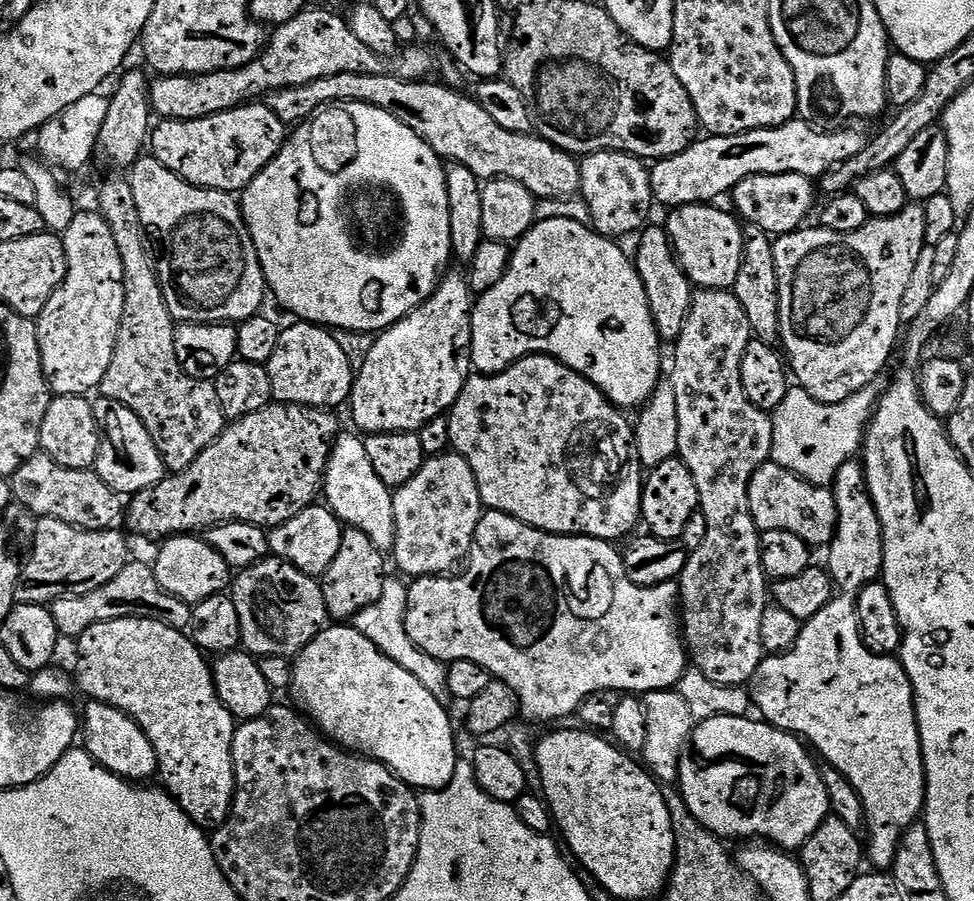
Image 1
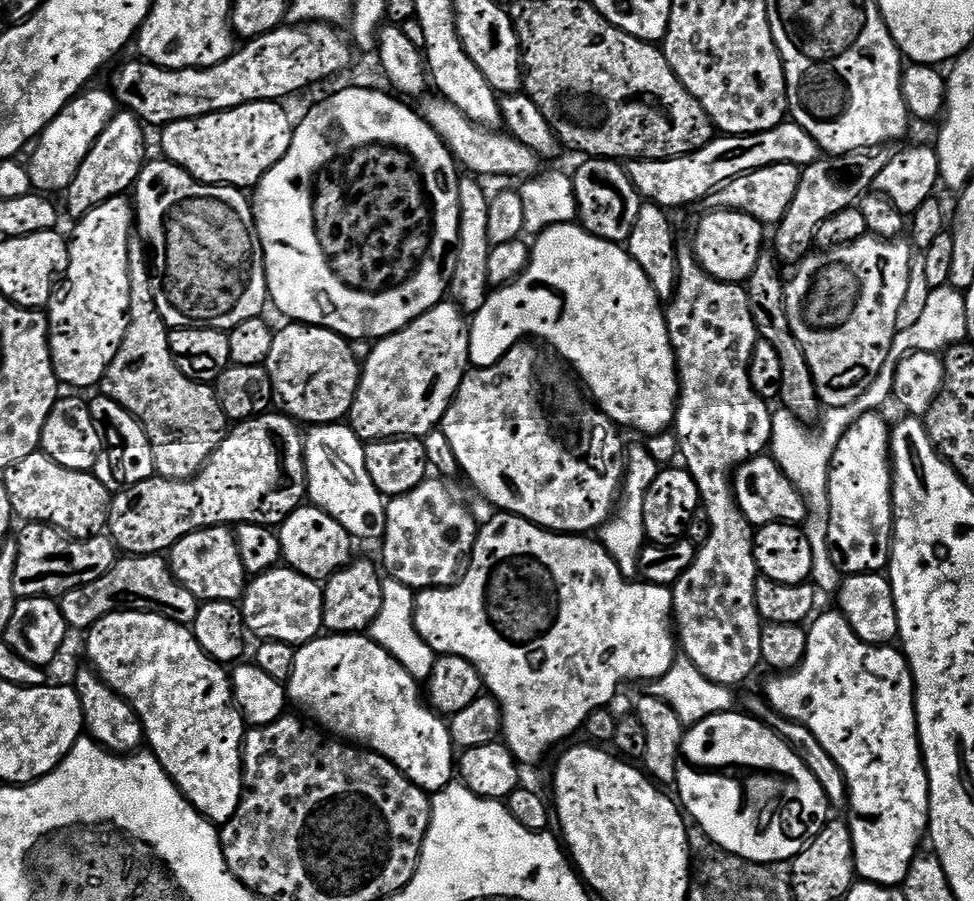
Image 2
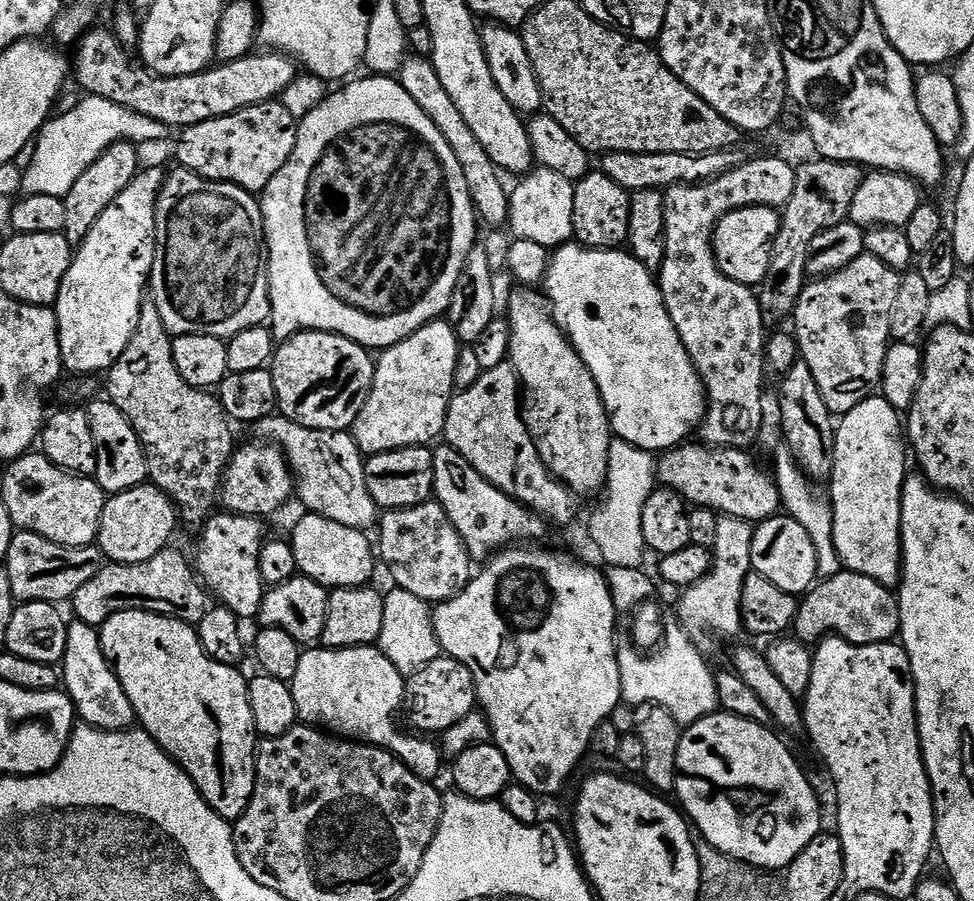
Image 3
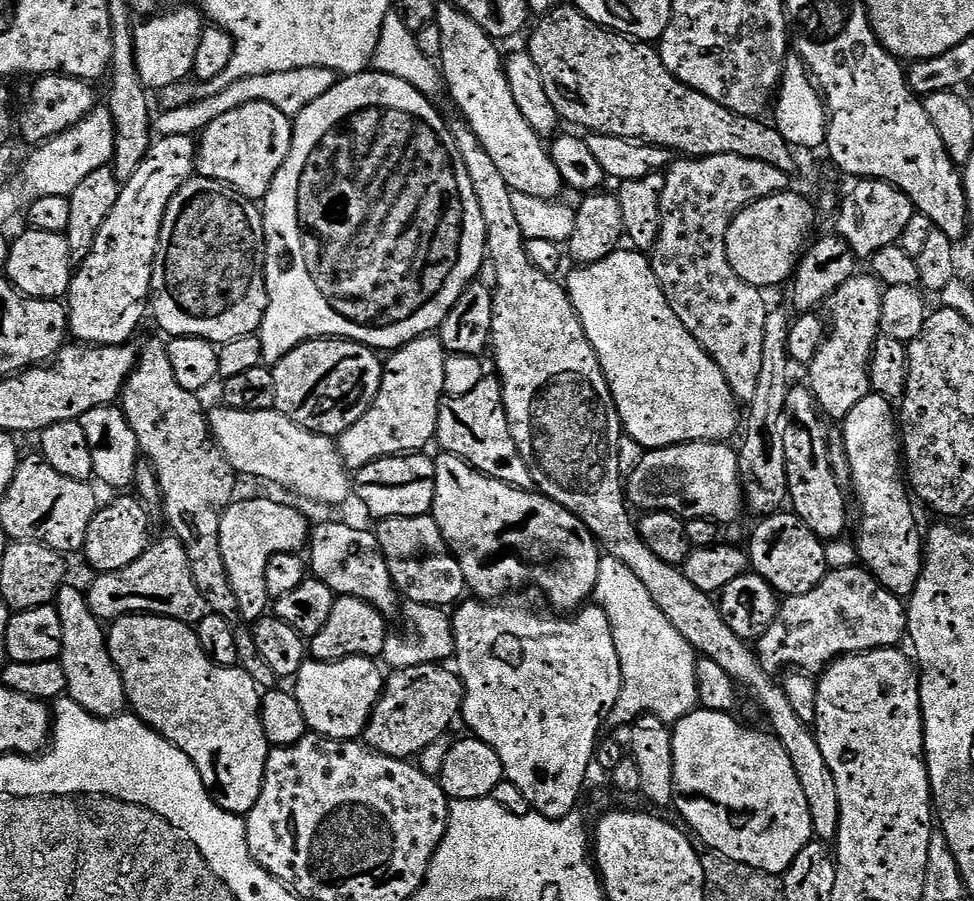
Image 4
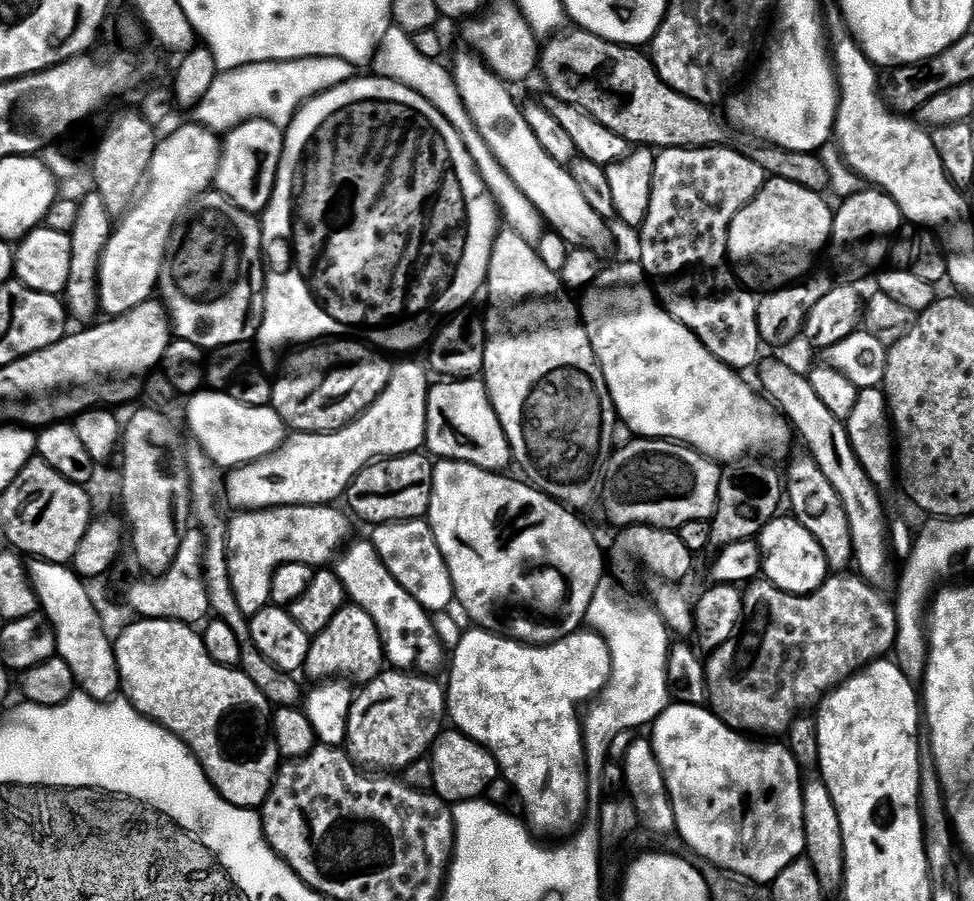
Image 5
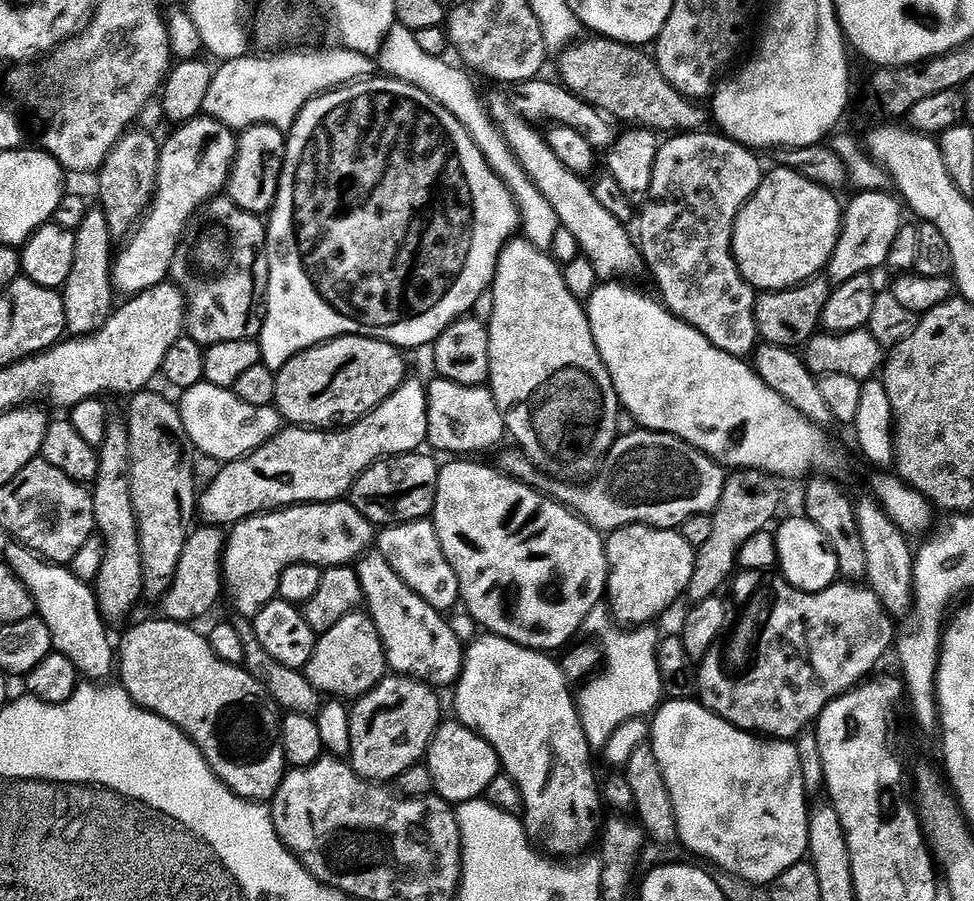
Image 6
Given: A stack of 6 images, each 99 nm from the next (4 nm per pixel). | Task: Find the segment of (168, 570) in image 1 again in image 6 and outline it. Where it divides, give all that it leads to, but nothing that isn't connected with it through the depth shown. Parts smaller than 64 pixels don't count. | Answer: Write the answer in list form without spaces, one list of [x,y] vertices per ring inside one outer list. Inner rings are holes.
[[[351,502],[297,504],[252,516],[248,520],[241,520],[227,533],[222,565],[222,588],[227,599],[228,596],[232,599],[237,617],[255,618],[271,600],[277,599],[282,570],[295,564],[315,564],[324,570],[333,566],[348,566],[359,561],[371,549],[368,548],[371,544],[373,547],[374,525]]]

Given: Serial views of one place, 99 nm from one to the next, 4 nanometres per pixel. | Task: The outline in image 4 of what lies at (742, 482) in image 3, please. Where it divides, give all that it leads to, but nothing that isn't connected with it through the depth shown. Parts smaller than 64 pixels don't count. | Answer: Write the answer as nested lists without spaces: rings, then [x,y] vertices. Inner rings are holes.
[[[693,440],[691,444],[672,444],[669,448],[645,451],[626,476],[626,499],[633,509],[645,512],[672,512],[687,522],[694,518],[711,518],[721,526],[732,524],[745,511],[744,492],[740,489],[738,452],[728,442]]]

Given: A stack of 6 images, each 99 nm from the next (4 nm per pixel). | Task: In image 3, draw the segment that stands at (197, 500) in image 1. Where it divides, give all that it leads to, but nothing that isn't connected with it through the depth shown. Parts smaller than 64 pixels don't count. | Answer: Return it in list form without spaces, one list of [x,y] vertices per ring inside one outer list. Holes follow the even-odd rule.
[[[271,442],[237,447],[222,481],[222,504],[237,516],[265,518],[272,516],[288,499],[294,496],[294,477],[283,452]],[[151,482],[125,492],[109,495],[104,502],[96,544],[105,561],[113,564],[141,564],[169,547],[172,531],[178,525],[178,513],[172,499]]]

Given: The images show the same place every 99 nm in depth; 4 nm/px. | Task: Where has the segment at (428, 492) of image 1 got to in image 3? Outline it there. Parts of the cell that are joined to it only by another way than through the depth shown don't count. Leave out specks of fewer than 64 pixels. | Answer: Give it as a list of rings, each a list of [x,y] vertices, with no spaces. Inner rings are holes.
[[[435,499],[409,508],[393,508],[379,517],[378,556],[392,575],[392,584],[410,590],[430,606],[454,598],[474,575],[474,561],[450,522],[446,510]]]

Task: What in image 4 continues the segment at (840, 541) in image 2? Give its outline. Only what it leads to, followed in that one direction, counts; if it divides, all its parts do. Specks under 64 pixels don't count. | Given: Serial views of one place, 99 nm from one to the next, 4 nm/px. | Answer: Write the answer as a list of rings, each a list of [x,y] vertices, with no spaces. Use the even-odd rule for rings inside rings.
[[[875,394],[862,398],[862,402],[858,402],[858,406],[854,406],[854,410],[844,417],[842,433],[849,458],[850,484],[852,488],[856,487],[856,496],[860,499],[860,529],[854,537],[859,563],[883,588],[889,588],[895,596],[911,598],[924,569],[925,541],[922,539],[922,528],[920,532],[916,525],[913,497],[902,479],[902,440],[898,435],[898,416],[893,401]]]

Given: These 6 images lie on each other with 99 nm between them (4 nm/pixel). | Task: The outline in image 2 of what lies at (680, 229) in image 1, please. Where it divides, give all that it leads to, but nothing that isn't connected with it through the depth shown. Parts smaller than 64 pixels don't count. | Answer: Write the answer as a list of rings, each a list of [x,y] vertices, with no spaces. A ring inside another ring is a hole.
[[[712,210],[709,216],[700,220],[696,228],[696,244],[694,251],[698,262],[714,278],[727,284],[744,284],[754,274],[754,266],[758,266],[758,258],[765,251],[765,225],[750,214],[731,210]]]

